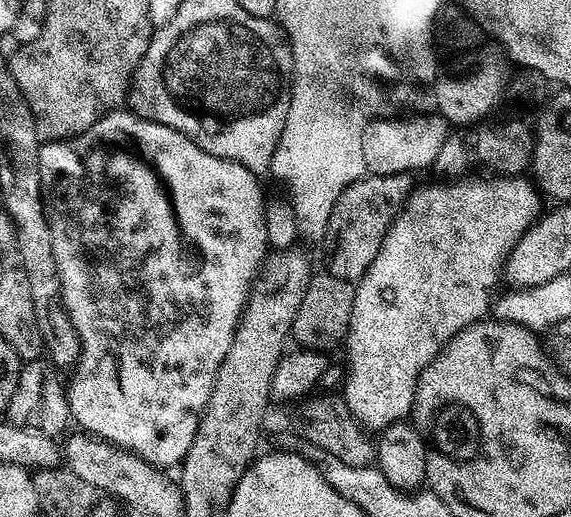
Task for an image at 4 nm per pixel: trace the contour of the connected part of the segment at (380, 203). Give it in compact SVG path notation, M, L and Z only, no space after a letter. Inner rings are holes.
M410 173L397 175L367 174L357 179L353 184L349 184L349 188L345 188L345 192L333 204L333 212L329 216L325 235L325 247L327 246L326 269L330 274L352 284L358 283L359 279L365 276L369 264L373 264L373 260L377 260L377 252L381 252L381 244L385 240L389 228L394 224L395 217L413 193L411 179L413 178Z

